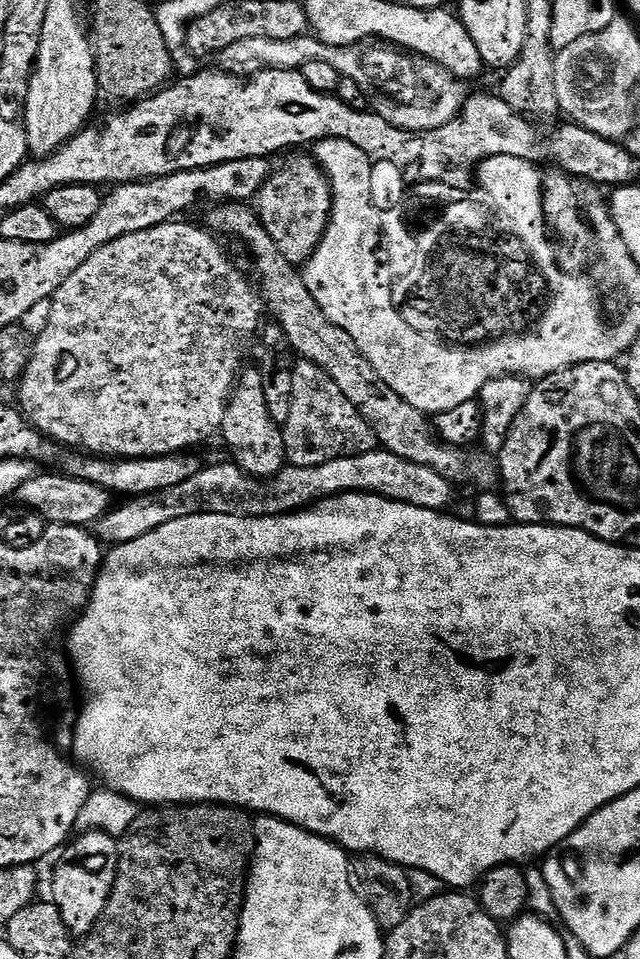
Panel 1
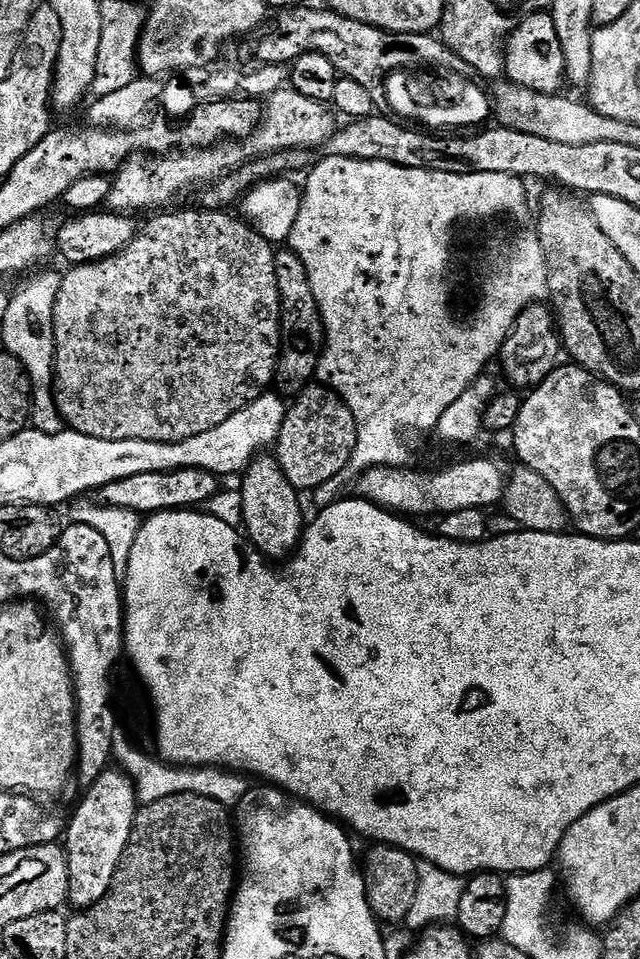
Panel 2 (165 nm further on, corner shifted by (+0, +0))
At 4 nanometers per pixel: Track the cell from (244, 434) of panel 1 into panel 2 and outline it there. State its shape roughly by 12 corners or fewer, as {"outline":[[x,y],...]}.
{"outline":[[261,454],[240,484],[249,541],[269,561],[300,547],[301,493],[275,455]]}

